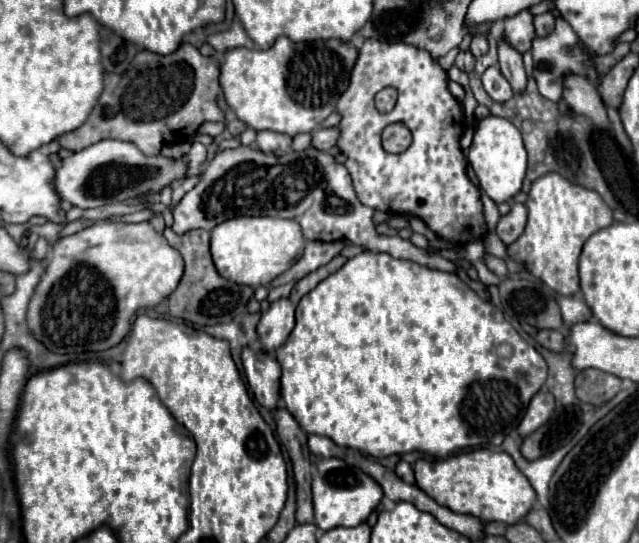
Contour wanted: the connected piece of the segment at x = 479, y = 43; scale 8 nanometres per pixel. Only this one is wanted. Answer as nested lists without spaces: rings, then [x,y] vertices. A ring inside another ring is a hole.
[[[474,34],[474,36],[472,36],[472,42],[470,42],[470,52],[472,52],[476,58],[480,58],[482,54],[486,54],[486,52],[488,52],[488,40],[486,40],[486,36]]]

